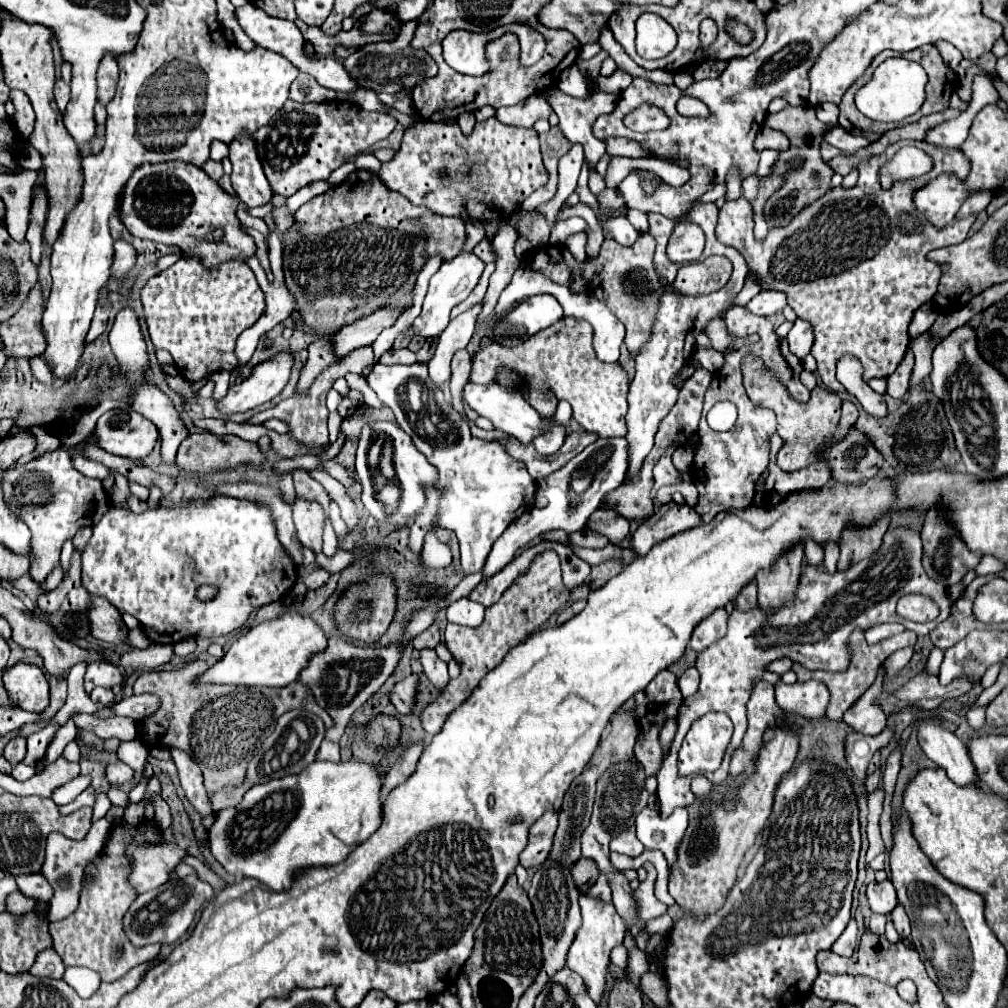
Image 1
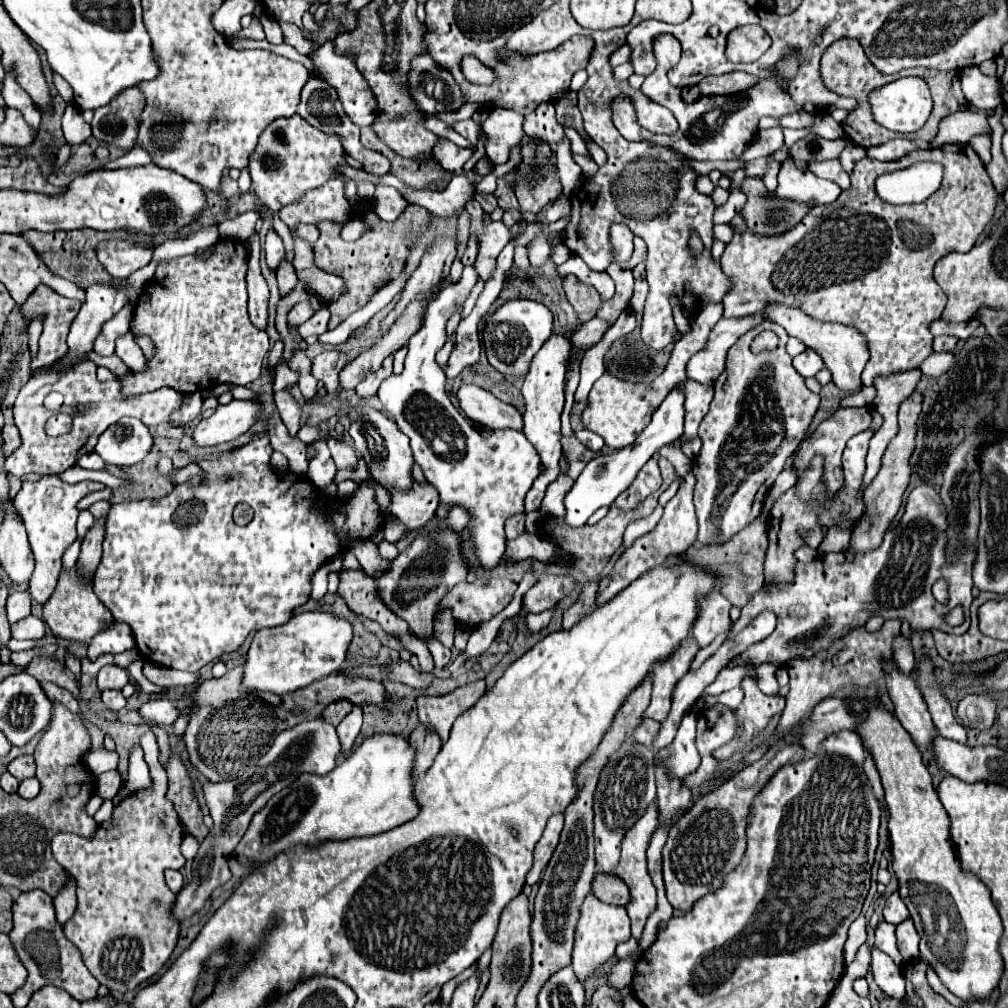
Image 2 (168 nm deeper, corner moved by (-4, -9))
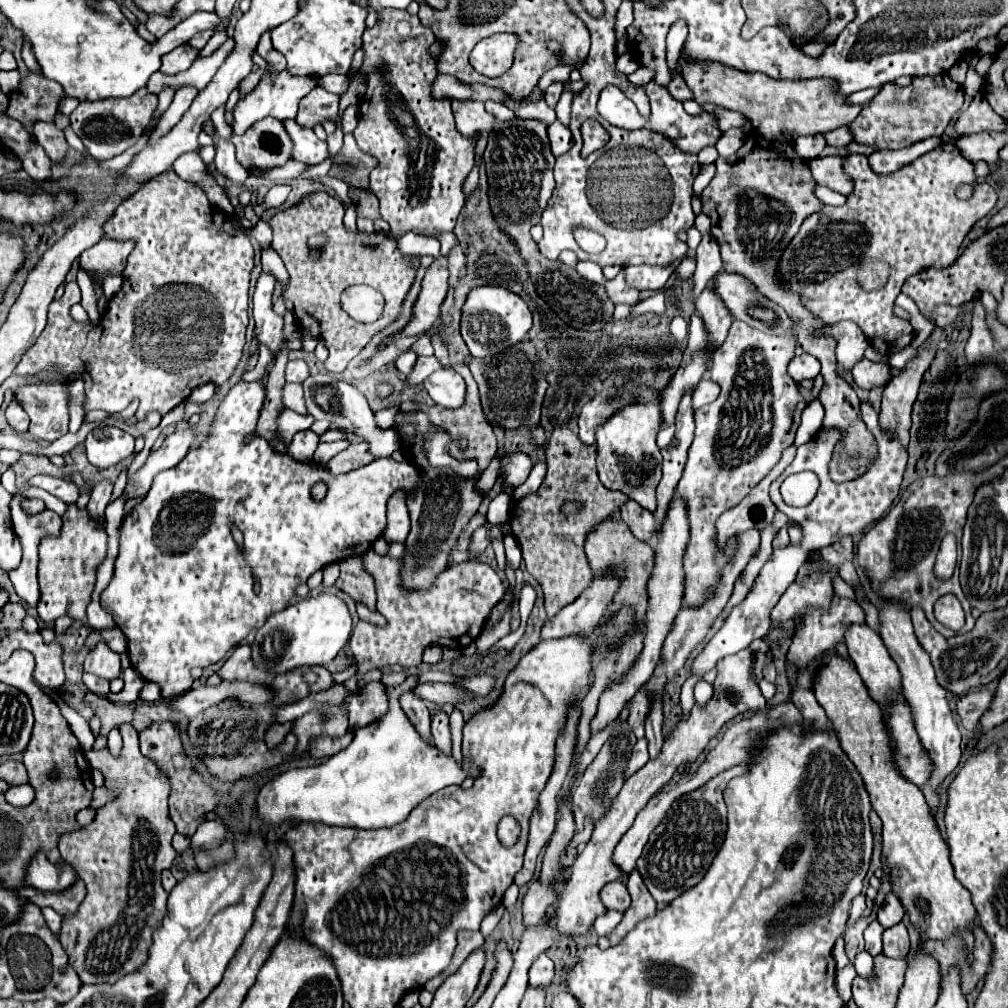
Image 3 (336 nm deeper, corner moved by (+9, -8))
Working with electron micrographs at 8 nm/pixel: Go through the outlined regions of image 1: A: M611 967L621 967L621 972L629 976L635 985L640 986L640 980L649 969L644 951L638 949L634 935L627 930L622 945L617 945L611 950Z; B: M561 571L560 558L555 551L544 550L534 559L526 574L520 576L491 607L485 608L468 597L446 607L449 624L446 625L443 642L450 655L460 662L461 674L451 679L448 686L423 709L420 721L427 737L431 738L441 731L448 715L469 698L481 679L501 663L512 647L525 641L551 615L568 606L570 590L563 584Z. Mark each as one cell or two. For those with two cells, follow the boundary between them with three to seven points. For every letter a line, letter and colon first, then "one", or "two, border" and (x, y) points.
A: two, border (623, 943), (627, 951), (627, 962), (624, 972)
B: two, border (486, 608), (483, 611), (483, 619), (479, 625), (466, 626), (449, 622)

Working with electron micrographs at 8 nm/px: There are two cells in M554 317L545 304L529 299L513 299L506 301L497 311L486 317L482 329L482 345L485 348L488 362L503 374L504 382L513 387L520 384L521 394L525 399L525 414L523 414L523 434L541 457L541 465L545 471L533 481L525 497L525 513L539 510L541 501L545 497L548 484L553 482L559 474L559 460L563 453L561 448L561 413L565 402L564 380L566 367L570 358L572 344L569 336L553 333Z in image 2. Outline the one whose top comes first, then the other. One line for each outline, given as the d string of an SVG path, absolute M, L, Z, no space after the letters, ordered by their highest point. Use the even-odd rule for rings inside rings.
M529 299L506 301L497 311L486 317L482 329L482 345L488 362L503 374L504 382L513 387L521 384L530 364L541 346L552 336L554 317L545 304Z
M554 333L550 336L530 364L529 372L520 384L521 394L525 399L525 414L523 414L523 434L541 457L541 465L545 471L533 481L525 497L525 513L539 510L541 501L545 497L548 484L553 482L559 474L559 460L563 453L561 448L561 413L565 402L564 380L566 367L572 349L569 336Z

